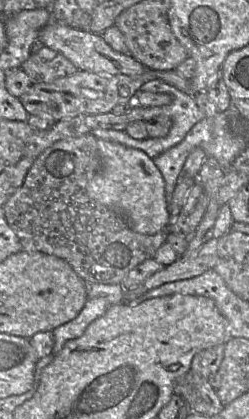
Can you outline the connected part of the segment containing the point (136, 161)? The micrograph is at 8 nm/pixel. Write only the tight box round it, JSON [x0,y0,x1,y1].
[86,138,170,235]

